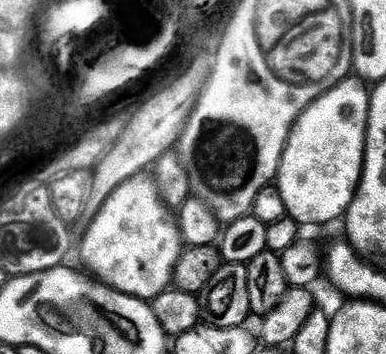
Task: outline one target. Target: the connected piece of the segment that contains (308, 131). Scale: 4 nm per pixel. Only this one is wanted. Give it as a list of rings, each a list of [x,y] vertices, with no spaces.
[[[348,79],[321,94],[296,121],[277,178],[277,188],[281,199],[285,199],[290,220],[303,225],[327,225],[346,214],[363,177],[370,110],[368,86],[362,80]]]

